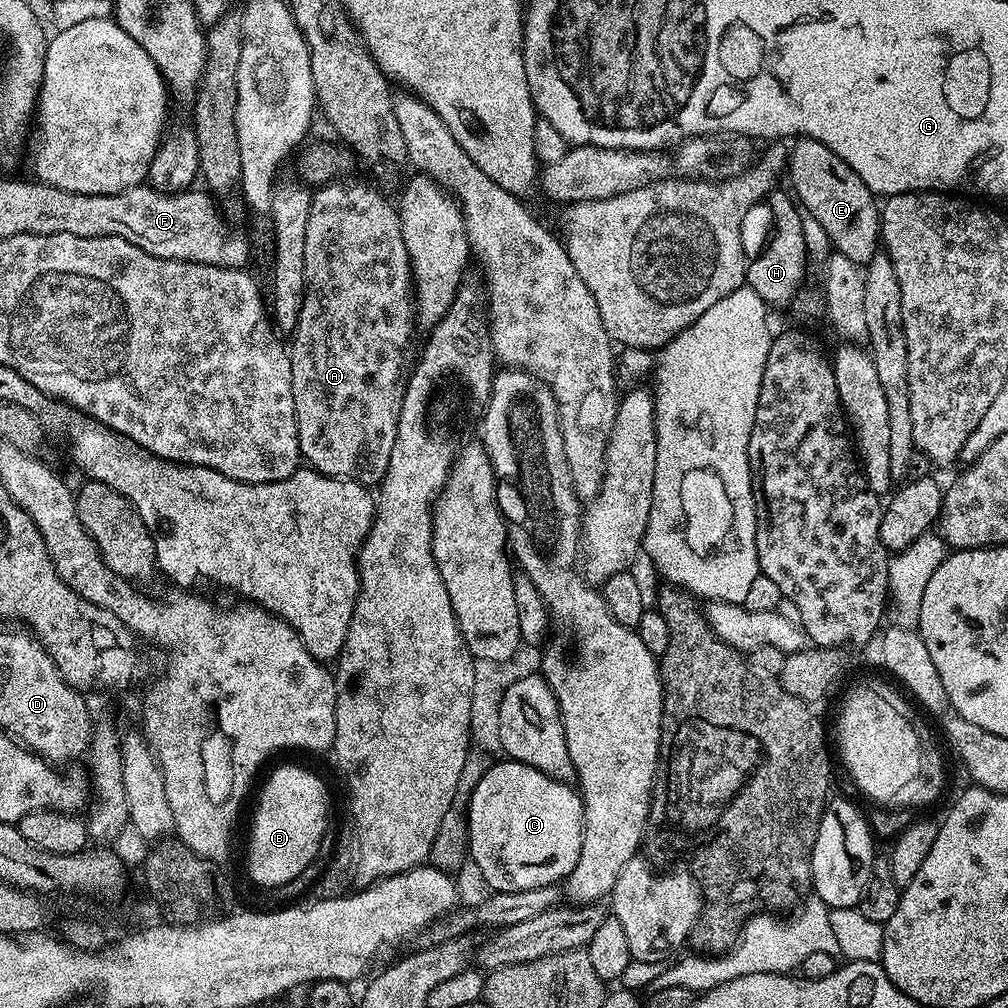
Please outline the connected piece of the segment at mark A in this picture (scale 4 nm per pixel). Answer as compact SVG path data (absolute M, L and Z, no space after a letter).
M333 179L331 182L317 187L312 192L312 205L310 206L310 222L306 222L306 242L304 243L304 261L306 262L306 278L304 279L304 301L302 302L302 314L298 314L298 326L290 334L292 348L290 344L290 355L292 357L292 389L294 390L294 414L296 415L296 425L298 426L298 442L300 443L300 454L303 463L307 467L313 468L315 472L320 472L323 476L332 476L335 480L353 480L365 486L379 485L386 474L386 466L390 466L390 450L394 450L394 434L398 430L398 414L400 413L400 403L404 397L404 384L402 377L405 375L404 359L408 356L408 343L412 340L412 328L416 319L414 307L414 289L412 287L412 263L406 254L406 242L402 242L402 230L400 229L400 214L395 203L392 204L376 188L371 188L368 184L359 184L358 181Z

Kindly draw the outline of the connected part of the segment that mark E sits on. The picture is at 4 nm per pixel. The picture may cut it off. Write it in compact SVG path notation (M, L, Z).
M797 139L792 149L786 152L786 180L792 183L791 191L799 205L814 214L815 220L826 230L831 247L837 252L846 254L855 264L866 266L876 256L881 247L880 209L877 197L830 150L830 146L822 146L817 140Z

